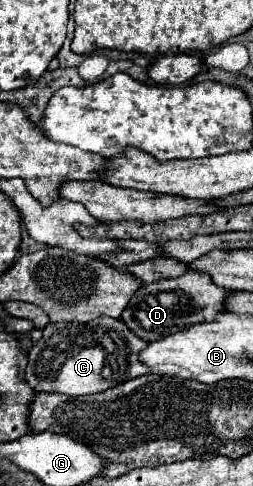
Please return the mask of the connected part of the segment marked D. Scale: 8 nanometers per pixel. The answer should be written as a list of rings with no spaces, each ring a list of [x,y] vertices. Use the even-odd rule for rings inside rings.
[[[189,272],[177,280],[157,280],[157,284],[143,284],[139,292],[129,300],[121,320],[127,328],[147,342],[157,342],[163,336],[185,330],[199,322],[213,322],[225,310],[229,290],[217,286],[205,272]]]

